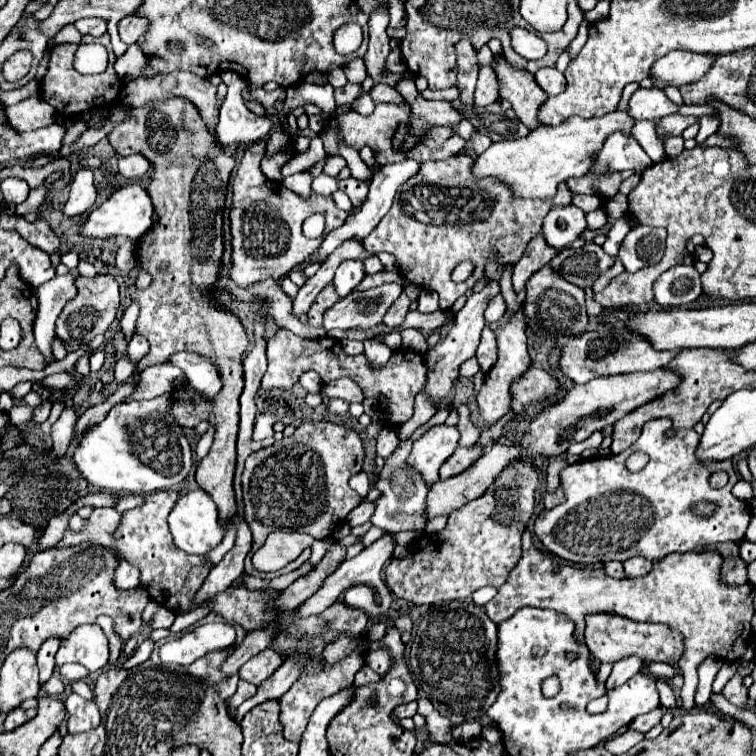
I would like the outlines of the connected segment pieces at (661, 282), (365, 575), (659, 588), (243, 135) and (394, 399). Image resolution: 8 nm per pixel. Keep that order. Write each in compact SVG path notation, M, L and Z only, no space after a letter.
M675 266L661 274L655 282L655 300L659 306L683 306L691 304L701 296L699 272L693 266Z
M387 532L383 538L379 538L379 540L373 542L371 546L363 548L363 552L361 552L359 556L355 556L355 558L351 558L351 560L345 560L345 562L335 570L335 574L331 574L331 576L327 578L325 586L323 586L317 594L313 594L307 602L303 602L303 604L297 608L297 614L309 614L309 616L311 616L311 614L319 614L321 610L325 610L325 606L329 606L329 604L333 604L335 600L339 600L345 590L349 590L351 586L357 586L357 584L373 586L379 594L383 592L381 598L387 600L389 590L387 590L387 586L385 586L383 580L381 580L381 568L383 568L383 564L393 556L393 548L395 548L395 546L397 546L397 542L395 542L393 534Z
M529 530L523 532L523 556L519 560L519 564L513 568L513 572L509 574L507 582L497 590L497 596L485 606L485 612L489 614L489 618L493 618L493 622L503 622L509 616L513 616L519 608L523 606L535 606L535 608L551 608L557 610L565 616L569 616L575 626L577 626L577 640L583 644L581 638L581 630L585 630L585 614L597 614L597 612L613 612L613 614L621 614L627 618L633 618L637 622L661 622L667 624L671 630L677 630L683 636L683 656L681 662L677 662L677 666L683 670L683 678L685 684L681 688L681 702L685 710L691 710L695 706L693 698L695 698L695 688L697 688L697 666L701 660L709 658L709 656L717 656L721 660L729 660L735 662L741 658L741 654L747 650L747 642L749 642L749 634L751 634L751 618L753 618L753 590L751 584L745 586L727 586L725 582L721 582L719 572L721 572L721 564L723 558L715 552L683 552L683 554L669 554L665 556L659 564L653 566L653 570L647 576L639 576L639 578L625 578L625 580L615 580L611 576L607 576L603 570L589 570L589 568L577 568L577 566L567 566L567 564L557 564L551 562L551 556L539 552L533 546L531 534Z
M221 72L221 80L227 84L227 96L221 106L219 124L217 124L217 140L221 146L235 144L253 144L259 138L267 138L273 130L275 122L265 116L255 116L243 104L241 88L245 88L245 80L237 72Z
M285 328L277 330L269 338L267 360L269 360L269 368L261 380L263 388L289 390L293 384L299 382L299 376L307 370L315 370L325 384L331 380L337 380L341 376L349 376L363 388L365 396L371 396L375 400L379 400L379 398L387 400L385 426L397 426L399 422L407 422L413 416L413 400L427 378L425 358L413 350L395 350L395 354L389 358L389 362L385 366L373 368L365 354L349 356L343 352L341 344L329 336L319 338L319 340L303 340Z

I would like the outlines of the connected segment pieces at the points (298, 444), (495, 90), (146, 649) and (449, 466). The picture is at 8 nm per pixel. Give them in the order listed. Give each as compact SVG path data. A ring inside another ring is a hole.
M313 422L313 424L305 424L305 426L301 426L299 430L295 430L295 434L293 434L291 438L285 438L285 440L281 440L281 442L275 442L273 446L263 448L263 450L255 452L253 456L249 456L249 458L245 460L245 470L243 470L243 502L245 502L245 520L249 522L251 532L253 532L253 548L251 548L251 554L255 554L255 552L265 544L267 534L273 532L273 530L307 532L307 534L311 534L311 536L317 538L317 540L325 540L327 536L331 536L331 532L333 532L339 524L343 524L345 518L347 518L347 514L349 514L355 506L359 506L361 500L363 500L363 498L349 486L349 478L355 476L355 474L359 474L361 468L363 468L363 456L365 456L365 454L363 454L363 444L361 444L359 434L353 432L353 430L349 430L349 428L345 428L345 426L331 424L331 422L317 422L317 424Z
M481 68L477 78L477 88L474 97L477 98L478 106L488 106L499 98L499 82L493 68Z
M143 640L143 642L137 646L137 650L135 650L135 652L133 652L133 654L131 654L123 664L121 664L121 668L129 670L129 668L133 668L133 666L145 662L145 660L149 658L151 650L153 650L153 642L151 642L151 640Z
M473 444L469 448L457 448L455 454L445 462L445 466L441 466L441 480L449 478L449 476L455 476L457 472L467 470L481 454L483 454L481 444Z

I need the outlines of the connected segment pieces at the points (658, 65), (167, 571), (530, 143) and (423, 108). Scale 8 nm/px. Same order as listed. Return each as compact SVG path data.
M685 50L669 52L667 56L659 58L651 66L651 78L655 80L655 88L667 88L667 86L683 86L689 82L695 82L709 70L715 56L703 56L703 54L685 54Z
M177 490L147 494L145 506L125 512L121 526L117 528L117 546L121 546L121 552L125 554L125 558L129 558L129 562L137 562L141 570L139 586L147 590L157 604L173 610L175 614L185 614L199 606L195 604L195 594L199 592L201 584L209 574L209 562L205 560L205 556L185 554L175 546L167 524L167 516L177 504L177 500L179 500Z
M609 112L601 118L569 118L561 126L539 126L525 138L491 142L491 146L479 154L473 162L473 174L477 178L495 178L505 184L513 198L553 198L557 186L569 178L585 176L589 172L591 154L601 150L601 142L615 132L631 132L633 118L627 112Z
M413 75L399 81L396 90L411 106L411 132L403 142L403 152L415 148L431 128L457 124L461 115L449 106L449 101L426 100L417 92Z

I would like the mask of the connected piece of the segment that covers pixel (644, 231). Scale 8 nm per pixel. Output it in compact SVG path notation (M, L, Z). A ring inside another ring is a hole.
M635 226L625 236L619 248L619 260L623 262L627 272L637 272L649 264L657 264L665 252L665 236L663 228L653 226Z

